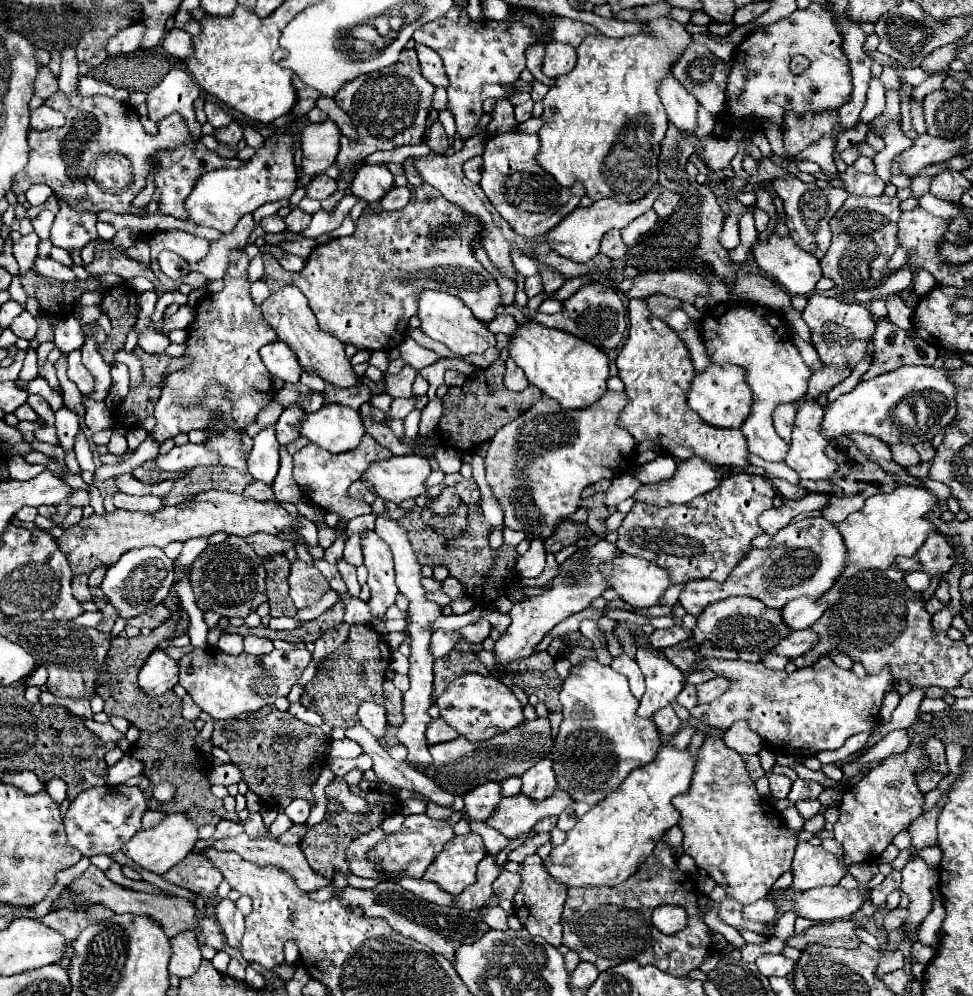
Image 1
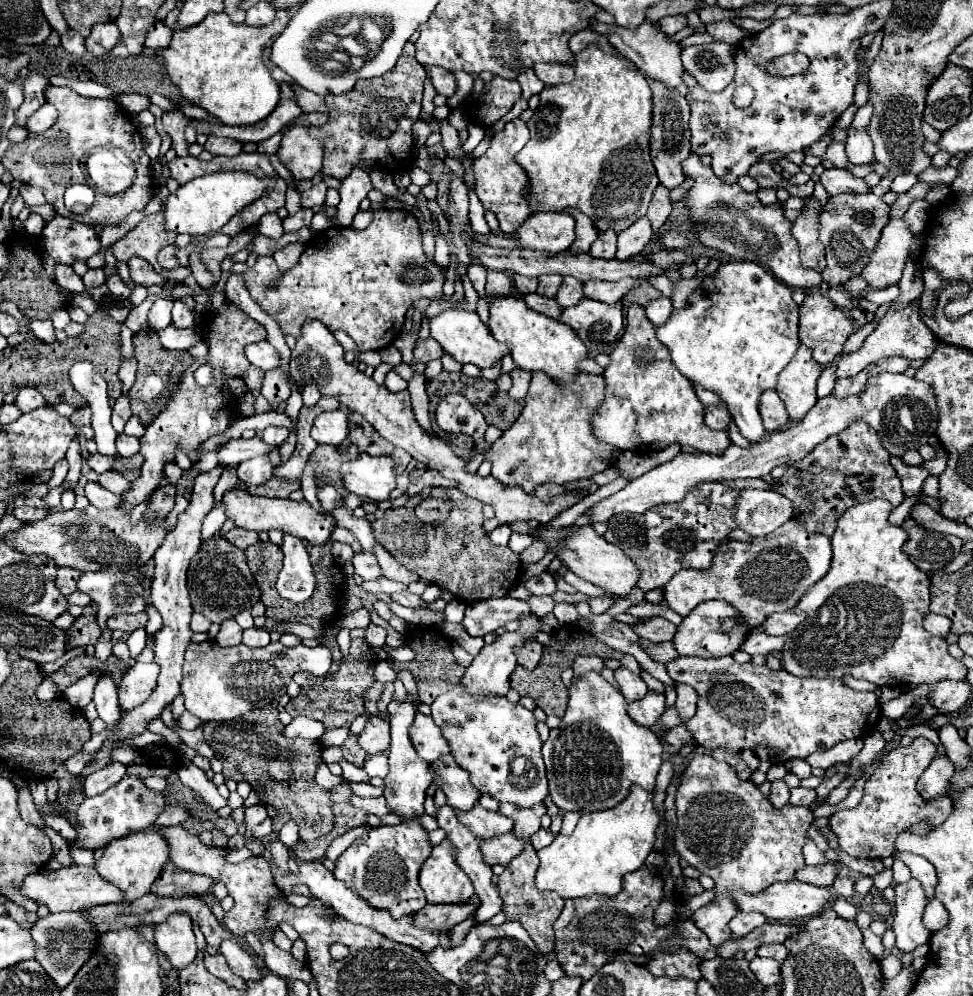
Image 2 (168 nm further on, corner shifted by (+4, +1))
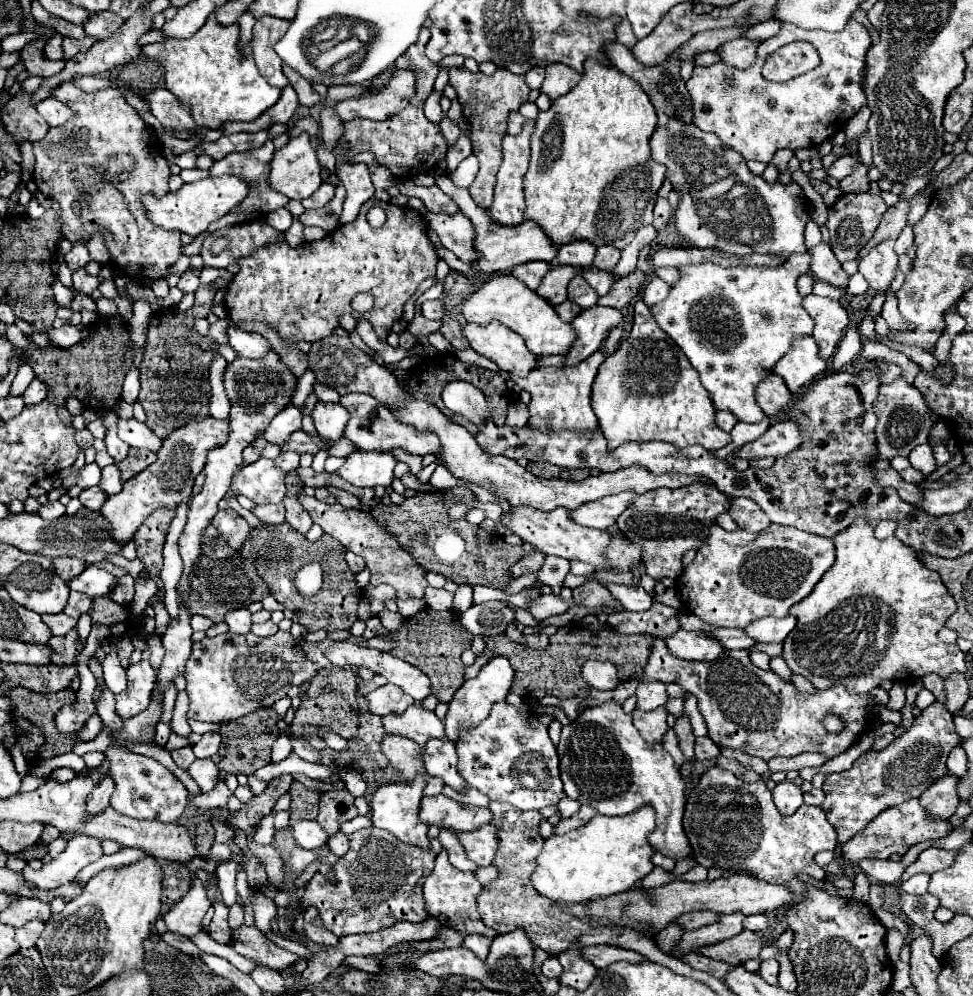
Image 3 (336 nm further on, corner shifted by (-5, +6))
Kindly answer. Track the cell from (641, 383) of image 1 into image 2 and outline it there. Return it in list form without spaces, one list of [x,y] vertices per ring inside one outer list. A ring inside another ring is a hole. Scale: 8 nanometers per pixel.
[[[640,305],[628,307],[626,331],[614,347],[610,361],[604,371],[608,385],[606,399],[592,417],[592,427],[600,441],[636,453],[662,451],[674,443],[712,455],[722,455],[730,447],[728,431],[716,431],[704,425],[704,405],[696,397],[692,383],[672,363],[670,351],[658,341],[656,327],[646,319]]]

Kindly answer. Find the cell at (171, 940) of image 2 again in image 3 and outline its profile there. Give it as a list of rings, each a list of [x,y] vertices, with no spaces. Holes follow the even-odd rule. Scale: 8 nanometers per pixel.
[[[193,874],[189,894],[185,894],[177,904],[173,904],[163,918],[171,932],[177,932],[183,936],[195,936],[197,932],[201,932],[199,924],[201,924],[205,912],[209,910],[209,906],[211,906],[211,902],[207,900],[207,892],[205,892],[201,880],[195,878],[195,874]]]

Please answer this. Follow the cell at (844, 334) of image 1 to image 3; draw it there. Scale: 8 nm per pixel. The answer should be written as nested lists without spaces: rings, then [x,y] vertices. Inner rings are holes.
[[[815,294],[805,296],[803,306],[815,322],[813,338],[819,346],[819,356],[823,360],[831,360],[833,354],[837,352],[841,338],[847,332],[849,318],[847,318],[845,308],[835,300],[821,298],[821,296],[815,296]]]

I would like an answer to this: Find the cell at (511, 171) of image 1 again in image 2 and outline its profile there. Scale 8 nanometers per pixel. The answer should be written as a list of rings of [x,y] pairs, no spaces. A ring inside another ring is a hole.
[[[514,119],[506,123],[504,131],[492,137],[488,151],[482,157],[474,159],[472,163],[472,171],[476,179],[476,195],[486,209],[496,213],[500,221],[500,229],[506,235],[514,235],[516,229],[532,215],[532,209],[526,199],[526,193],[530,189],[530,179],[526,171],[516,163],[516,153],[528,143],[528,139],[530,139],[530,131],[526,123],[520,119]]]

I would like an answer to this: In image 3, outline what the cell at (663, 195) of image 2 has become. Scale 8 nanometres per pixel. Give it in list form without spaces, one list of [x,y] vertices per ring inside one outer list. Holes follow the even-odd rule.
[[[665,180],[663,186],[657,192],[657,200],[655,200],[655,210],[653,210],[653,226],[657,226],[657,230],[661,226],[665,226],[669,222],[669,218],[673,216],[673,208],[667,202],[667,194],[671,192],[671,182]]]

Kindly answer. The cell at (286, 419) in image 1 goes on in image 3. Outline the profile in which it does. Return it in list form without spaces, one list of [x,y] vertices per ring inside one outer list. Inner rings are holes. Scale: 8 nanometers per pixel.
[[[289,404],[285,410],[281,410],[273,420],[271,424],[267,426],[265,430],[265,440],[269,444],[275,444],[275,446],[283,446],[289,436],[295,432],[295,430],[301,430],[301,410],[293,404]]]

